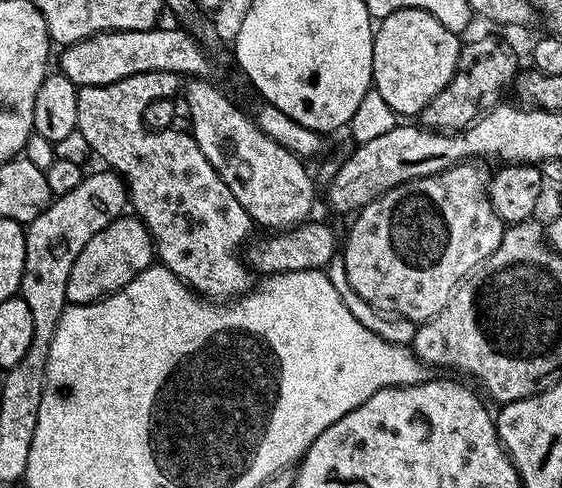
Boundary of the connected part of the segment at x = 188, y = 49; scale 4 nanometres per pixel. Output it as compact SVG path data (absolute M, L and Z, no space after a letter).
M180 26L162 27L140 31L98 32L79 43L67 45L61 51L59 73L78 87L111 85L120 78L156 70L168 70L184 78L209 79L212 76L212 64L201 41Z

